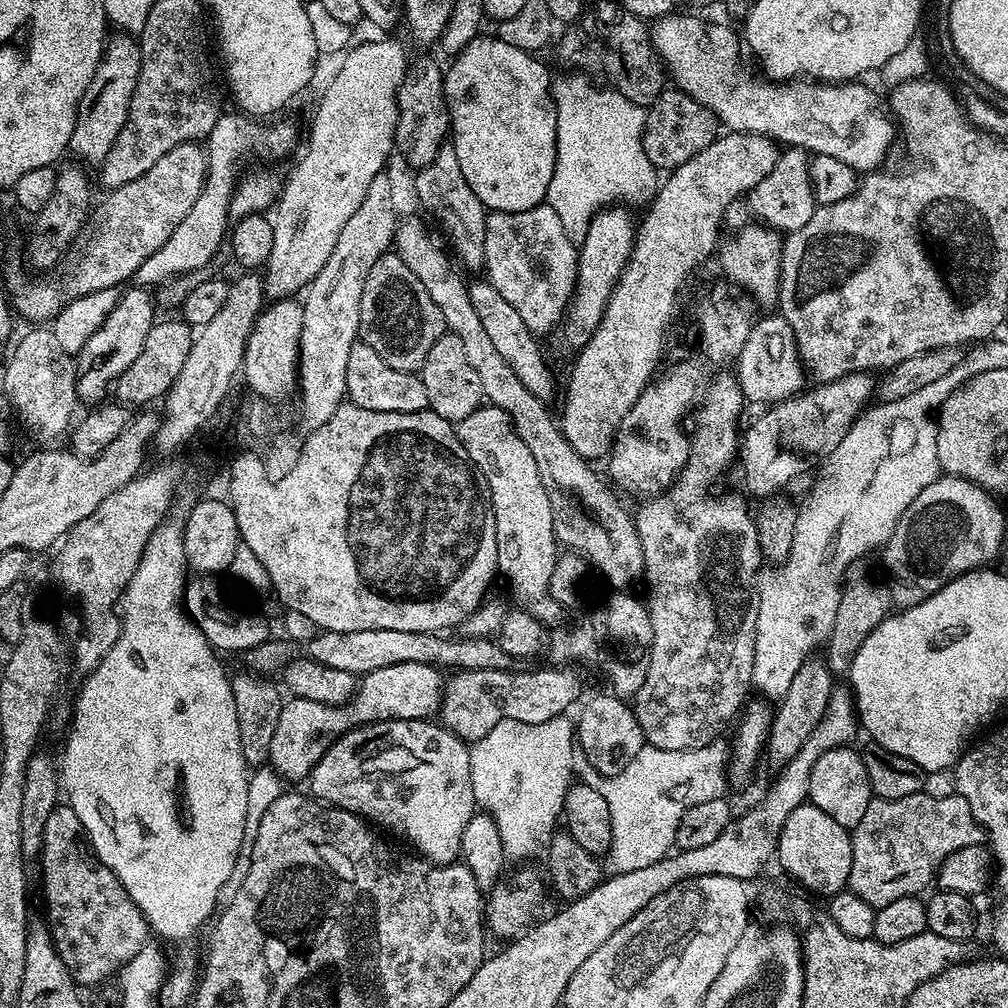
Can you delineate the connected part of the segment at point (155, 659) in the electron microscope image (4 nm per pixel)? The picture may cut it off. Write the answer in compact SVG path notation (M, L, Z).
M169 518L160 524L154 530L154 534L148 539L146 550L142 554L142 558L138 562L138 566L134 570L134 574L130 578L130 582L123 590L122 593L122 619L120 621L120 637L118 642L110 649L106 655L100 660L100 665L92 672L87 673L84 685L80 688L80 693L76 696L76 713L72 716L72 729L68 732L68 745L64 748L64 757L59 757L58 771L62 781L62 792L66 797L67 807L74 810L74 814L78 814L78 822L82 822L86 839L97 858L102 861L109 870L118 878L118 882L126 890L126 894L130 899L136 903L138 910L143 914L144 921L147 922L149 929L153 933L156 932L161 936L159 939L164 940L188 940L204 923L207 925L213 919L214 913L217 911L218 894L223 885L225 885L226 878L230 876L230 870L233 869L235 859L238 858L239 846L242 843L242 834L245 827L246 817L246 798L247 786L250 775L250 765L244 760L242 752L242 741L239 738L238 732L238 716L235 714L234 694L232 693L232 681L229 673L224 673L224 668L220 665L221 657L217 655L211 644L208 644L207 639L203 636L202 630L199 629L195 621L189 619L187 612L184 608L184 590L186 581L189 579L190 569L188 567L188 559L186 558L186 550L184 549L184 525L178 519Z

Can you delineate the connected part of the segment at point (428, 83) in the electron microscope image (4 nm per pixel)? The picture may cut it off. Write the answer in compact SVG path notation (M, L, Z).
M413 59L408 72L400 83L396 95L398 106L398 126L396 127L395 151L412 167L412 170L425 168L434 162L434 154L445 147L450 136L448 102L444 99L444 72L432 60Z

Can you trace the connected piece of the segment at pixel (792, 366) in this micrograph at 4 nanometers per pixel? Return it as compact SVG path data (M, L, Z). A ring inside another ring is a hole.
M764 314L761 320L759 317L753 323L746 338L746 346L742 346L734 367L736 383L739 384L745 401L751 403L753 400L756 404L764 404L763 406L779 404L781 400L789 400L797 395L805 387L806 369L796 348L794 330L790 330L790 322L786 322L786 318L779 314Z

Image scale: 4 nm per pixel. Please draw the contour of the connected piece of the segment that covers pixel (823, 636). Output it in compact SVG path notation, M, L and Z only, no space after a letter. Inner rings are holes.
M980 346L971 347L963 355L963 358L954 366L954 370L950 370L950 374L942 374L942 378L936 379L934 382L922 386L922 390L914 390L914 394L906 394L906 398L898 398L897 400L888 400L877 403L875 406L869 407L861 412L860 417L852 424L852 429L846 434L846 438L842 438L842 442L838 442L838 446L834 446L834 450L823 461L824 469L820 472L820 481L816 484L816 489L812 492L812 497L808 500L808 505L804 509L799 509L796 517L796 529L793 534L793 545L790 546L788 557L779 565L780 573L776 576L776 588L768 588L764 593L759 593L758 603L756 604L756 641L754 642L754 670L752 671L752 682L755 691L765 692L768 696L779 698L786 694L786 690L790 687L790 682L794 679L794 674L798 673L798 668L802 666L809 657L817 650L816 647L823 645L828 639L828 635L832 633L834 626L834 614L838 614L838 602L840 601L840 590L842 581L847 573L848 567L857 563L867 552L883 549L887 544L890 534L894 534L894 530L898 526L898 522L902 518L902 514L910 506L910 502L914 502L914 498L918 498L918 494L922 494L922 490L926 490L926 486L930 486L930 482L934 482L936 477L941 475L942 469L938 462L938 434L936 433L936 421L940 408L946 402L946 398L950 398L950 394L954 394L954 390L958 390L964 383L971 380L972 377L982 374L988 370L988 356L984 356L984 351Z

